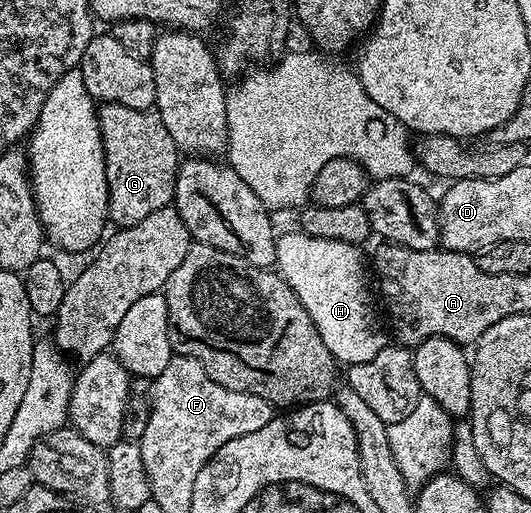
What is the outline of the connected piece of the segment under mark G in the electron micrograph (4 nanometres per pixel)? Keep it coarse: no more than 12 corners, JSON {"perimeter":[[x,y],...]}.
{"perimeter":[[98,105],[107,214],[137,226],[175,199],[159,113]]}

